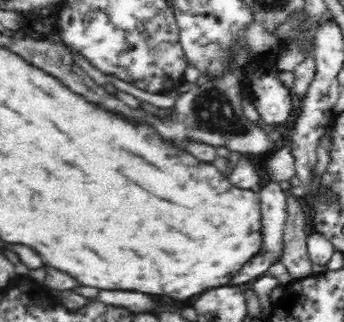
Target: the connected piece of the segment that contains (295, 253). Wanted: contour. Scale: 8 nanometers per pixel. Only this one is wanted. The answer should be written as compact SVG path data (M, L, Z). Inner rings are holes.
M283 183L282 188L287 194L288 217L280 262L294 279L309 277L313 274L312 266L314 264L307 252L307 216L305 216L303 206L298 202L299 198L290 194L291 186Z

